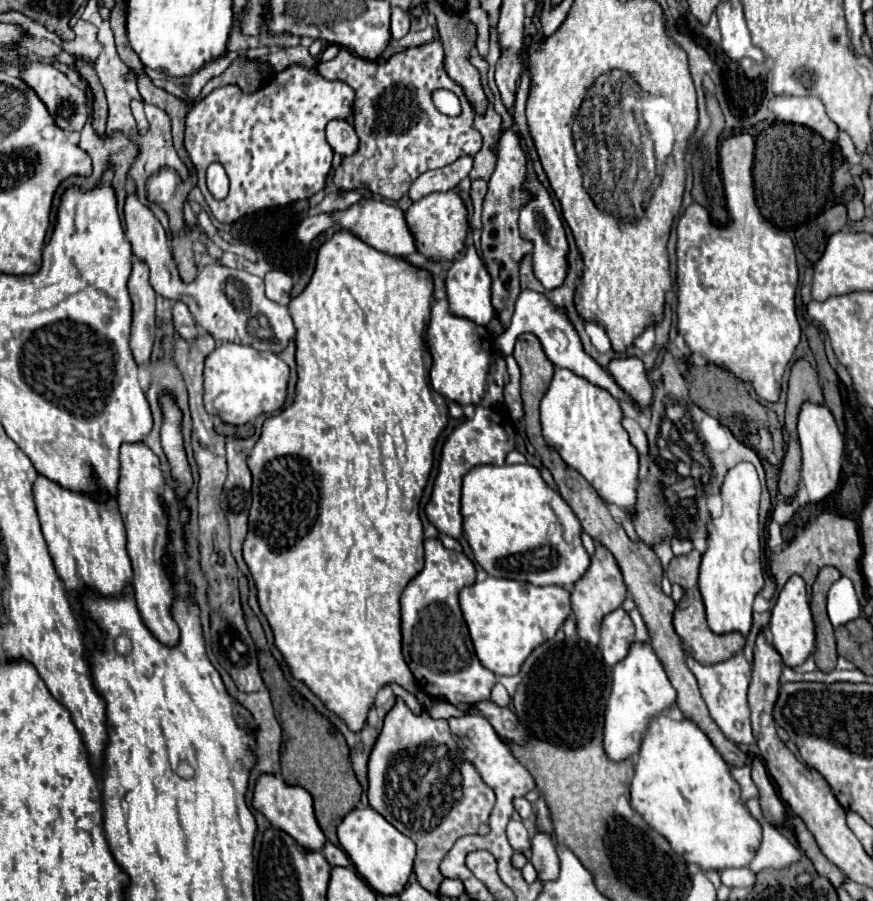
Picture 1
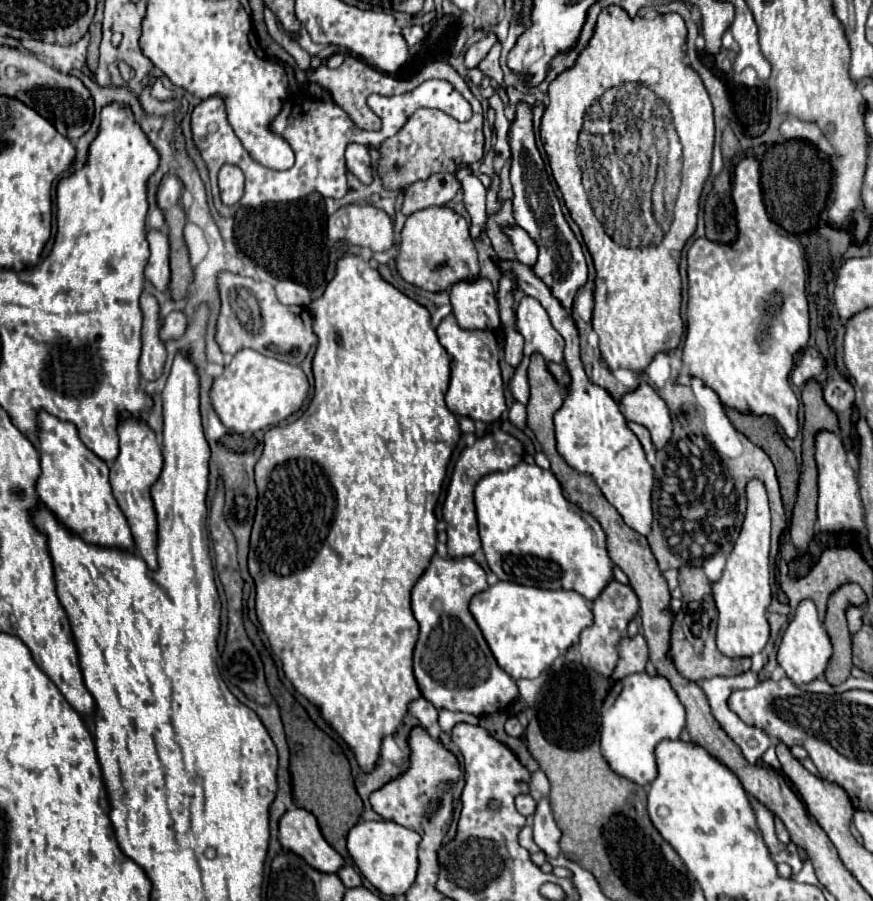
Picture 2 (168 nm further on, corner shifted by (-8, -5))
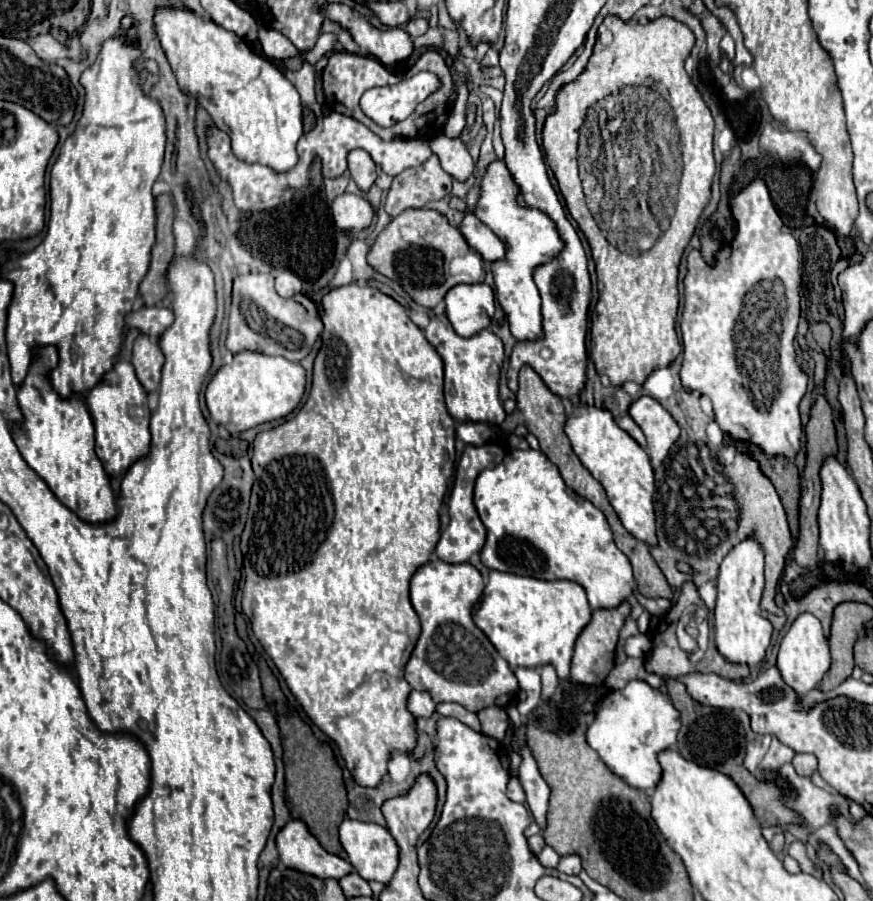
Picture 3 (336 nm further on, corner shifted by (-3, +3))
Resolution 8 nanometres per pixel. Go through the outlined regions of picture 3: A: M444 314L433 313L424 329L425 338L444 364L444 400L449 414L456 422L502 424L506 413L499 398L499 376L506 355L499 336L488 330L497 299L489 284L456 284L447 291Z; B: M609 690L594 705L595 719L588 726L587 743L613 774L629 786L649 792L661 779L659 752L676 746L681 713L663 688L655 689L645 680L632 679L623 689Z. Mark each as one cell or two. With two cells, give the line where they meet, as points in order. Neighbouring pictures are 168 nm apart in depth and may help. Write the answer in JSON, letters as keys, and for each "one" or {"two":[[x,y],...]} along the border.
{"A":{"two":[[444,313],[452,327],[464,337],[468,337],[481,329],[487,329]]},"B":"one"}

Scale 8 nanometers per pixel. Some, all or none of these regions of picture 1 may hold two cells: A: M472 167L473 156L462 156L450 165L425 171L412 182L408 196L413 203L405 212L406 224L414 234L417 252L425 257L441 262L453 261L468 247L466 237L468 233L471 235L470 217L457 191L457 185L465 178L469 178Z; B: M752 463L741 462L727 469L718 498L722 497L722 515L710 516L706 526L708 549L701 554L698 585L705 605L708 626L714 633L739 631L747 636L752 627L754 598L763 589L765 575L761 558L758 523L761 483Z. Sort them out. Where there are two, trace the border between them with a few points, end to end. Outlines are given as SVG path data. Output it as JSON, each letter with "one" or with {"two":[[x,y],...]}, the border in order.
{"A":{"two":[[456,188],[429,192],[413,202]]},"B":"one"}

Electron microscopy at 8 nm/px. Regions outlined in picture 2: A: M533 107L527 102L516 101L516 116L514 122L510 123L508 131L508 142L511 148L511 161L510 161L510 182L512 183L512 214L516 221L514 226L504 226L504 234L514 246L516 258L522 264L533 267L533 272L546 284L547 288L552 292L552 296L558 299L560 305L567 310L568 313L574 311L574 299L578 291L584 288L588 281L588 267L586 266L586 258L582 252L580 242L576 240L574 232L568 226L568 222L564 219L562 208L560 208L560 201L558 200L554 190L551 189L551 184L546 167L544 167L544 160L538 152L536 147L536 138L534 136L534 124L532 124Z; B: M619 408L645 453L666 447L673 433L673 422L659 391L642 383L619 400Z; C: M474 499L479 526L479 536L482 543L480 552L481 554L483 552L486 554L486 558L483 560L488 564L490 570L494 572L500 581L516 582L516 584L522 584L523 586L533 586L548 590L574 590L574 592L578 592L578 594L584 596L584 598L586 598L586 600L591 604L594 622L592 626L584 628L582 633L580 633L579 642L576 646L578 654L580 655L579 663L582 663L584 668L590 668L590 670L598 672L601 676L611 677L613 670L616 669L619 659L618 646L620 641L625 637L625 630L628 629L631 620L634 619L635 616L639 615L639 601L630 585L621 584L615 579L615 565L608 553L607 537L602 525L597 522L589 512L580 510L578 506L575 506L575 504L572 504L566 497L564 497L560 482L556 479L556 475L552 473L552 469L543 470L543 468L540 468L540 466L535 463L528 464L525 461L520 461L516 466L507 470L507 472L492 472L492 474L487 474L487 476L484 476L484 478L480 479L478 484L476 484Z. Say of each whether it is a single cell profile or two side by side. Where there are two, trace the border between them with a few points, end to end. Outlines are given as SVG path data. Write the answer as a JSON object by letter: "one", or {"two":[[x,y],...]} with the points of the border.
{"A":{"two":[[515,224],[519,225],[537,245],[538,255],[533,266]]},"B":{"two":[[627,421],[635,421],[643,425],[647,429],[652,445],[655,448]]},"C":{"two":[[614,578],[593,600],[592,604]]}}

